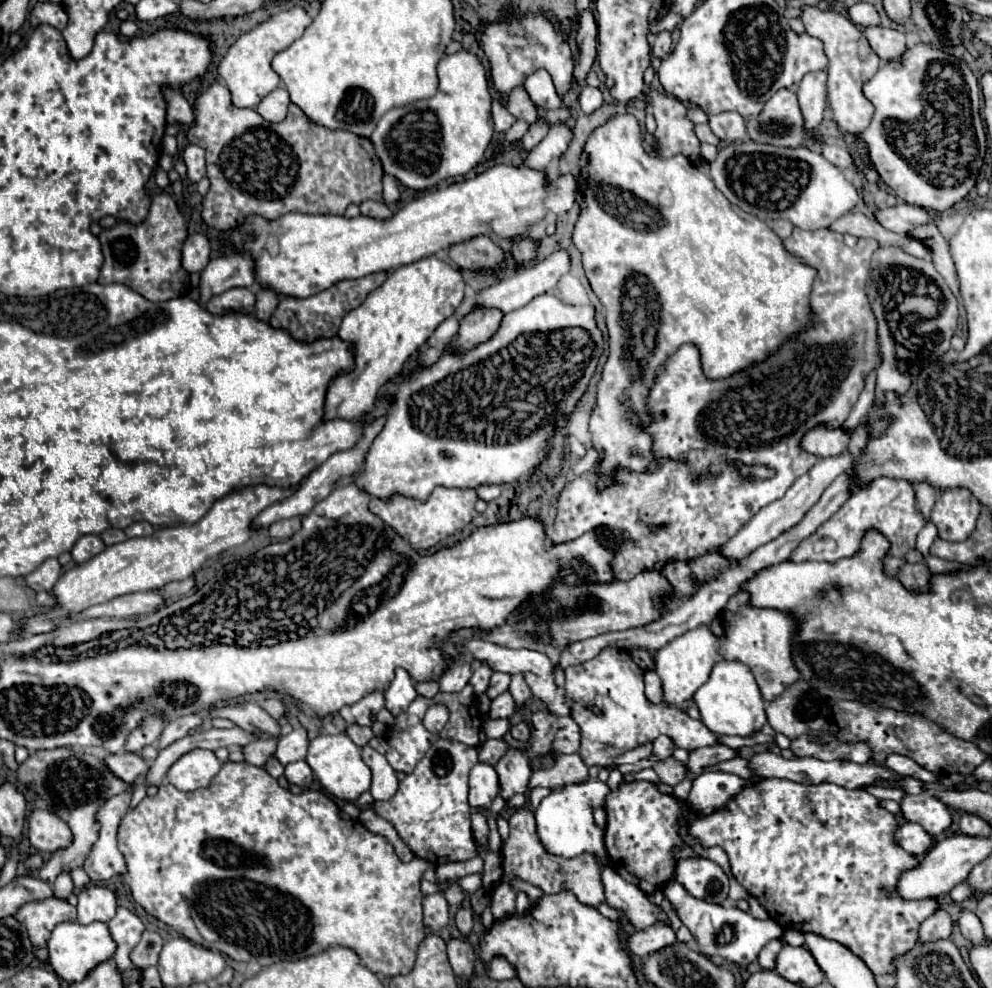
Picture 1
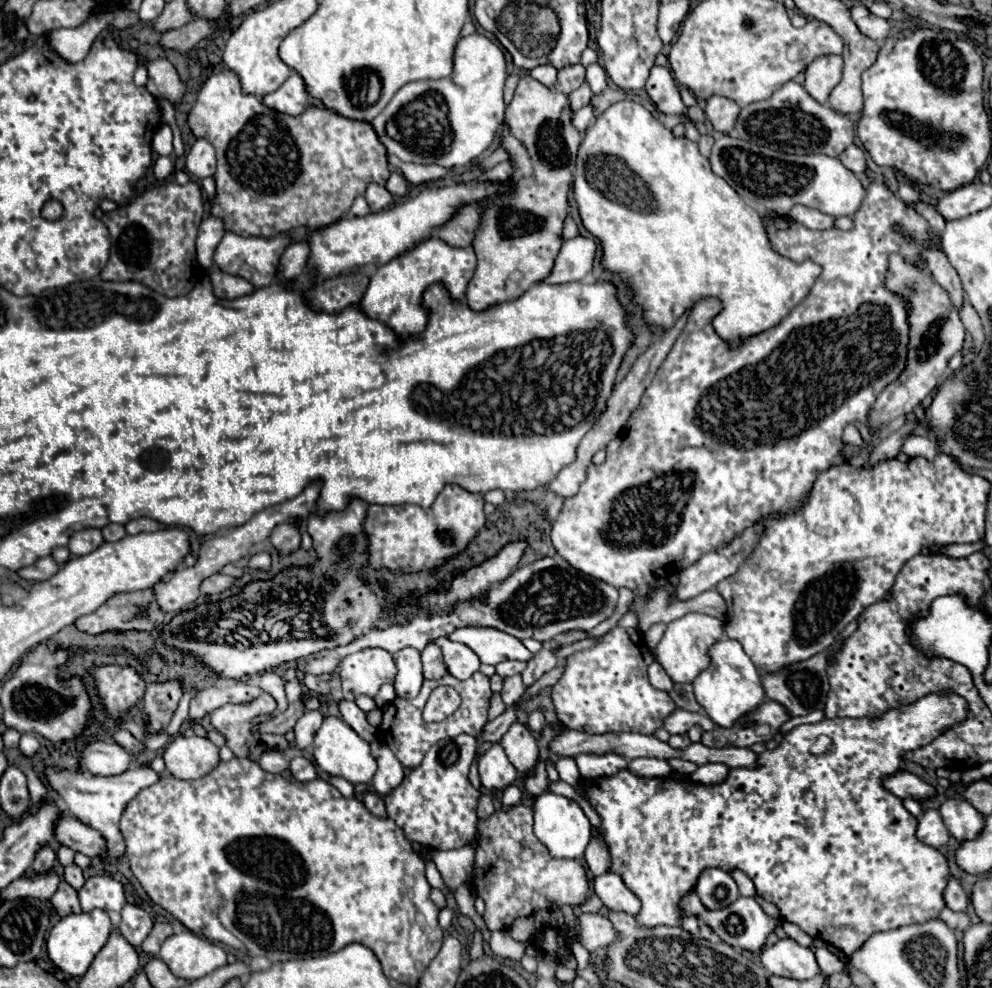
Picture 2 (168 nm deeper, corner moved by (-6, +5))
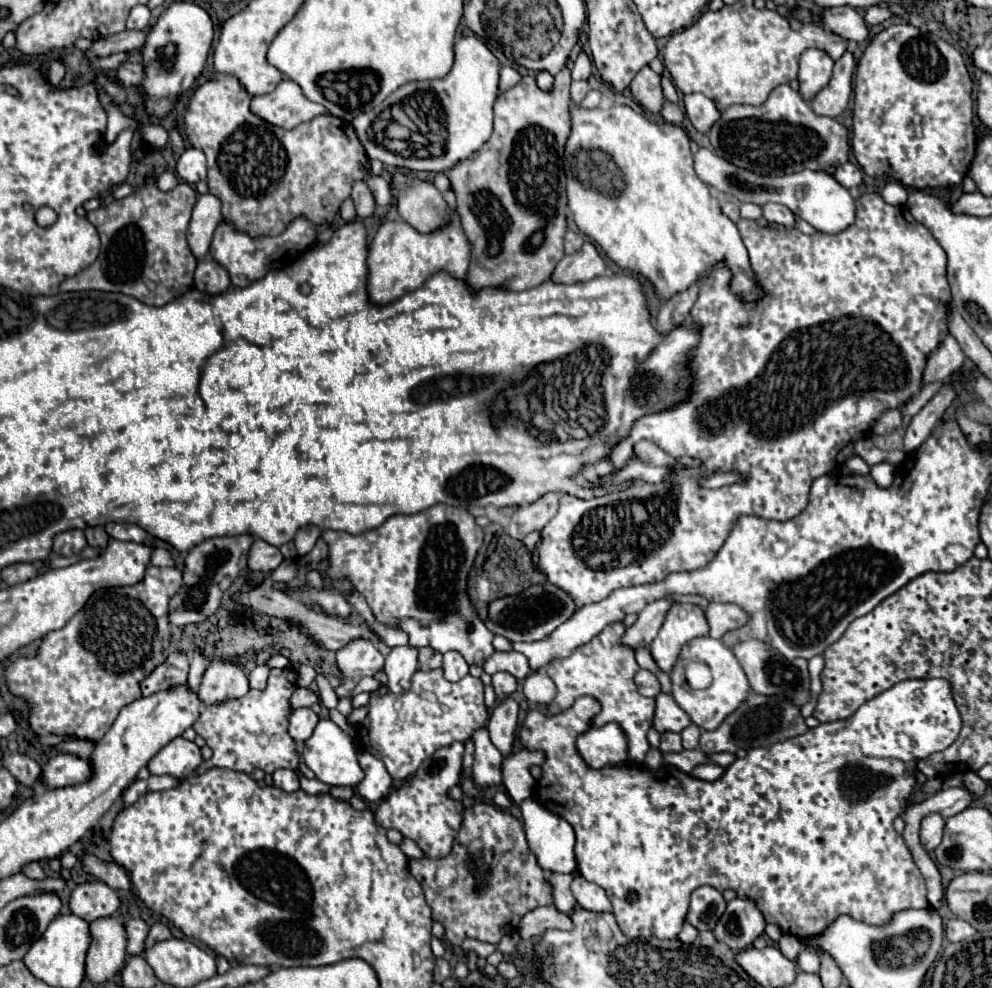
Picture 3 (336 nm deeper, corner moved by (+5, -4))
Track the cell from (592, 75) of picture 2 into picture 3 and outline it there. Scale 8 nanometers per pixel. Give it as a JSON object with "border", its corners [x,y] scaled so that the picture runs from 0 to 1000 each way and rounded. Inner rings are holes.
{"border":[[[586,52],[586,56],[582,58],[580,62],[580,68],[578,68],[578,82],[592,82],[594,76],[596,76],[596,62],[594,58]]]}

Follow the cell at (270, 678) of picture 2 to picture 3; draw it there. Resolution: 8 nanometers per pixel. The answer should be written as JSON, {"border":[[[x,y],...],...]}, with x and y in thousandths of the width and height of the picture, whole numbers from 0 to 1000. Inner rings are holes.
{"border":[[[269,673],[257,675],[253,679],[253,683],[251,683],[251,695],[253,697],[267,697],[269,687],[271,687],[271,681],[273,681],[273,675],[269,675]]]}

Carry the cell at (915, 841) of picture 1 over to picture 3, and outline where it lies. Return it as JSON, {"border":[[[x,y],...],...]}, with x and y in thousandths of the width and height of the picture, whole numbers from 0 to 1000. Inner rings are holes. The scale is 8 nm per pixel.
{"border":[[[945,823],[930,827],[930,831],[928,831],[928,855],[934,861],[941,861],[949,853],[951,835],[953,835],[953,829]]]}

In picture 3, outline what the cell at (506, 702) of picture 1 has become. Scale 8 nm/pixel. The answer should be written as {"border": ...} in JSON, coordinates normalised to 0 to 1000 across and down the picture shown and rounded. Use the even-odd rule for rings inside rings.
{"border":[[[499,681],[497,683],[497,697],[499,697],[499,705],[501,710],[507,710],[509,705],[513,705],[521,695],[521,689],[513,683],[513,681]]]}

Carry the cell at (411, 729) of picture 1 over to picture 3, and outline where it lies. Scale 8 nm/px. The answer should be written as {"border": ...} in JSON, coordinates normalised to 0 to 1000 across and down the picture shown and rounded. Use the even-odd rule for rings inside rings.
{"border":[[[445,677],[420,679],[416,683],[414,697],[406,703],[390,701],[378,705],[374,701],[372,722],[360,736],[360,746],[368,760],[384,768],[392,784],[400,790],[412,788],[426,768],[434,766],[441,758],[455,754],[457,750],[469,752],[477,740],[487,738],[493,730],[493,720],[487,712],[487,691],[475,683],[461,691],[447,685]]]}

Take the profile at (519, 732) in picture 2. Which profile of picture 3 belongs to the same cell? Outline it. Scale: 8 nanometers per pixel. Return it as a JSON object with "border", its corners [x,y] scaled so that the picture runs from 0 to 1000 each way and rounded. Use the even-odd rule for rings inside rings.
{"border":[[[511,705],[497,718],[491,732],[493,746],[507,766],[513,766],[513,762],[517,760],[519,740],[521,740],[521,722],[523,722],[523,714],[515,705]]]}

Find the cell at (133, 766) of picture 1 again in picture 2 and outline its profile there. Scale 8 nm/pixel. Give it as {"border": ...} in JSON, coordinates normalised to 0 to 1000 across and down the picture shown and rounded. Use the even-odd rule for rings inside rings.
{"border":[[[91,751],[83,759],[79,777],[95,785],[115,785],[129,779],[133,767],[117,751]]]}

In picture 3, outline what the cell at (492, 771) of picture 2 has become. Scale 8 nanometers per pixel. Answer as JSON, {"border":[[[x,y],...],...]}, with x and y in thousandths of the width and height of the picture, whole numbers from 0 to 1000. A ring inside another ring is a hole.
{"border":[[[483,738],[475,744],[479,752],[479,772],[475,788],[479,797],[493,797],[493,795],[505,795],[505,770],[507,764],[503,758],[495,752],[491,738]]]}

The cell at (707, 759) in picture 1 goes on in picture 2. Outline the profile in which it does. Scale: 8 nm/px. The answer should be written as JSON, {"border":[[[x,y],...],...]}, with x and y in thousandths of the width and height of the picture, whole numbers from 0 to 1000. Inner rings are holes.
{"border":[[[770,709],[764,717],[760,717],[758,721],[750,723],[738,737],[726,737],[722,735],[718,741],[710,741],[708,743],[708,753],[716,755],[716,743],[720,749],[720,755],[734,755],[736,743],[740,747],[740,743],[752,743],[752,757],[762,753],[762,751],[774,751],[782,745],[782,741],[786,739],[786,735],[796,729],[798,725],[794,723],[794,719],[780,711],[780,709]]]}

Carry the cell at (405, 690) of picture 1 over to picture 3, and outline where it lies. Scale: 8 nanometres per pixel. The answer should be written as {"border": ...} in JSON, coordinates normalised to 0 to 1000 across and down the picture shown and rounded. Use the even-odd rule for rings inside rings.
{"border":[[[396,655],[394,661],[388,665],[388,683],[392,687],[392,699],[400,703],[412,699],[414,685],[420,677],[422,673],[418,655]]]}

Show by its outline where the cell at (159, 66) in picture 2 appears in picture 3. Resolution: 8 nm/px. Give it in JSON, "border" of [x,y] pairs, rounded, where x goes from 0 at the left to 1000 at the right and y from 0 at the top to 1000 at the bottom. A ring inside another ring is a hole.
{"border":[[[126,62],[118,70],[118,82],[126,88],[142,88],[146,80],[146,68],[138,62]]]}

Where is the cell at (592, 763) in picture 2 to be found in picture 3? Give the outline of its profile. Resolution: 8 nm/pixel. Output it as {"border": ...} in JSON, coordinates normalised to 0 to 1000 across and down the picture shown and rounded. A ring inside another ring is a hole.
{"border":[[[614,732],[586,742],[586,746],[582,746],[582,760],[598,778],[626,774],[626,770],[632,770],[632,748],[620,732]]]}

